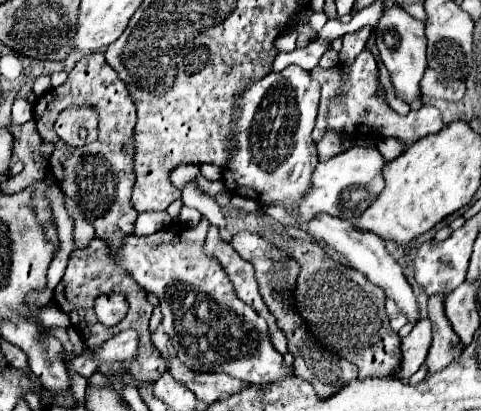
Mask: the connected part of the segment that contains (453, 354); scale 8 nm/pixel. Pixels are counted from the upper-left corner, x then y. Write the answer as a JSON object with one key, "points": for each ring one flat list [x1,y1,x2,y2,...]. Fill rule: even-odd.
{"points":[[436,294,428,300,428,318,434,324,434,340,432,340,430,352,426,356,428,374,436,374,438,370,444,370,450,362,458,360,464,350,462,340,454,334,448,318,444,316,442,300,444,300,444,296,440,296,440,294]]}

